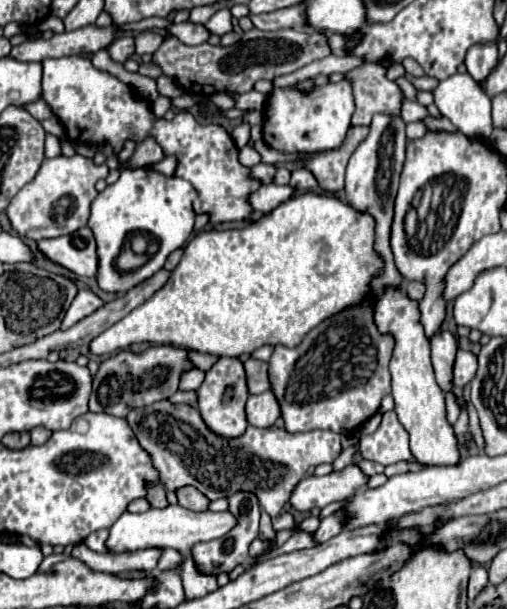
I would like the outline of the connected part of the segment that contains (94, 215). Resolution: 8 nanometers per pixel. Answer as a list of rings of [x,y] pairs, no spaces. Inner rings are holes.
[[[125,139],[121,151],[115,155],[119,161],[119,179],[113,185],[107,185],[91,203],[91,217],[87,225],[97,241],[97,285],[105,293],[127,293],[155,275],[159,269],[163,269],[167,257],[187,243],[195,227],[193,201],[197,199],[197,189],[181,177],[167,177],[151,167],[131,167],[129,159],[133,157],[135,149],[137,143],[133,139]],[[131,233],[149,235],[153,239],[151,245],[155,245],[155,253],[145,265],[125,273],[117,269],[115,259],[123,247],[123,241]]]

